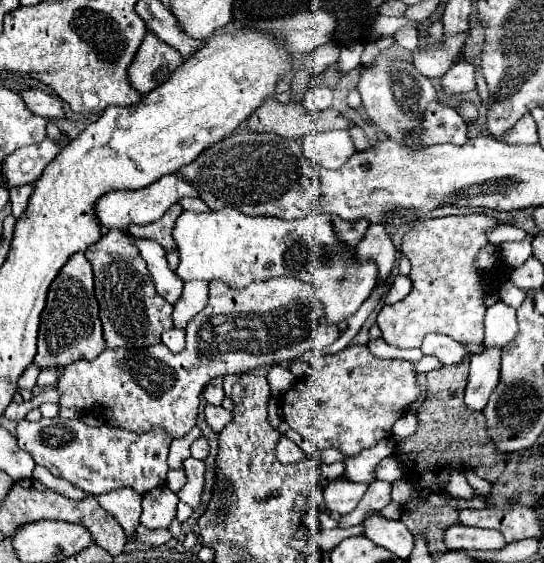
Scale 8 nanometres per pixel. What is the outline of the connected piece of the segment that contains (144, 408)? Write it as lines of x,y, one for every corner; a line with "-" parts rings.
278,277
262,283
252,283
244,289
230,289
220,281
210,281
208,305
194,315
186,327
186,349
172,353
166,345
150,345
146,349
104,349
96,359
74,361
60,369
56,391
60,393
58,407
74,409
82,415
102,417
120,429
132,429
134,433
146,433
150,429
164,429
170,439
182,439
198,417
200,393
210,379
228,373
246,373
260,365
278,365
296,361
308,351
324,349
338,339
336,327
324,327
324,313
308,283
300,283
292,277

